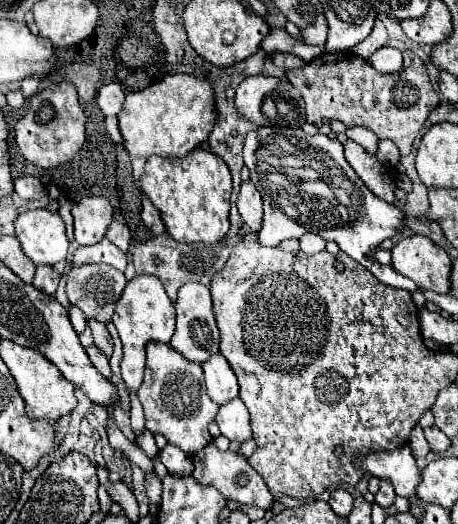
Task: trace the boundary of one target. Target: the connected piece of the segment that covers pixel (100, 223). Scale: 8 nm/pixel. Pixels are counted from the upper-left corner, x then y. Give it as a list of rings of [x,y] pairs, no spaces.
[[[85,196],[71,210],[75,218],[75,240],[81,246],[97,244],[113,220],[113,206],[103,196]]]

